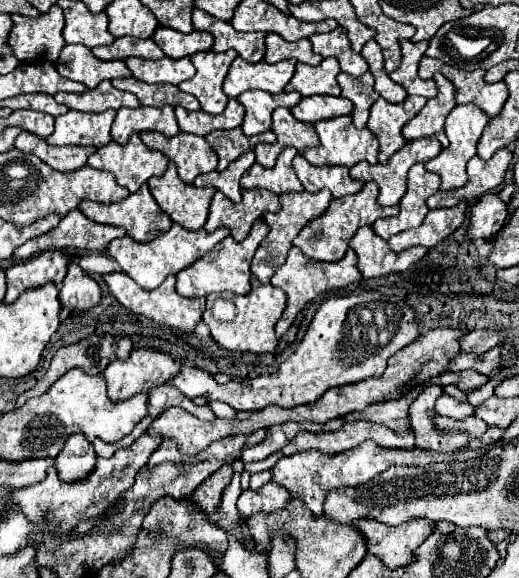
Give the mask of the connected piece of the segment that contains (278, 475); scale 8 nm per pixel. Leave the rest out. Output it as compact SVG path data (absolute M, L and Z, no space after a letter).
M364 441L362 445L342 451L338 455L328 455L328 453L318 453L318 449L308 449L302 453L294 453L288 457L280 457L280 461L270 469L272 471L272 483L282 485L284 489L290 491L293 497L300 497L305 505L318 506L319 516L323 514L323 503L326 494L338 487L358 487L370 481L374 475L382 473L390 465L428 465L428 463L438 463L438 461L466 461L470 457L482 455L482 449L458 449L454 453L432 453L432 451L422 451L418 447L414 449L382 449L380 445L374 445L374 441Z

